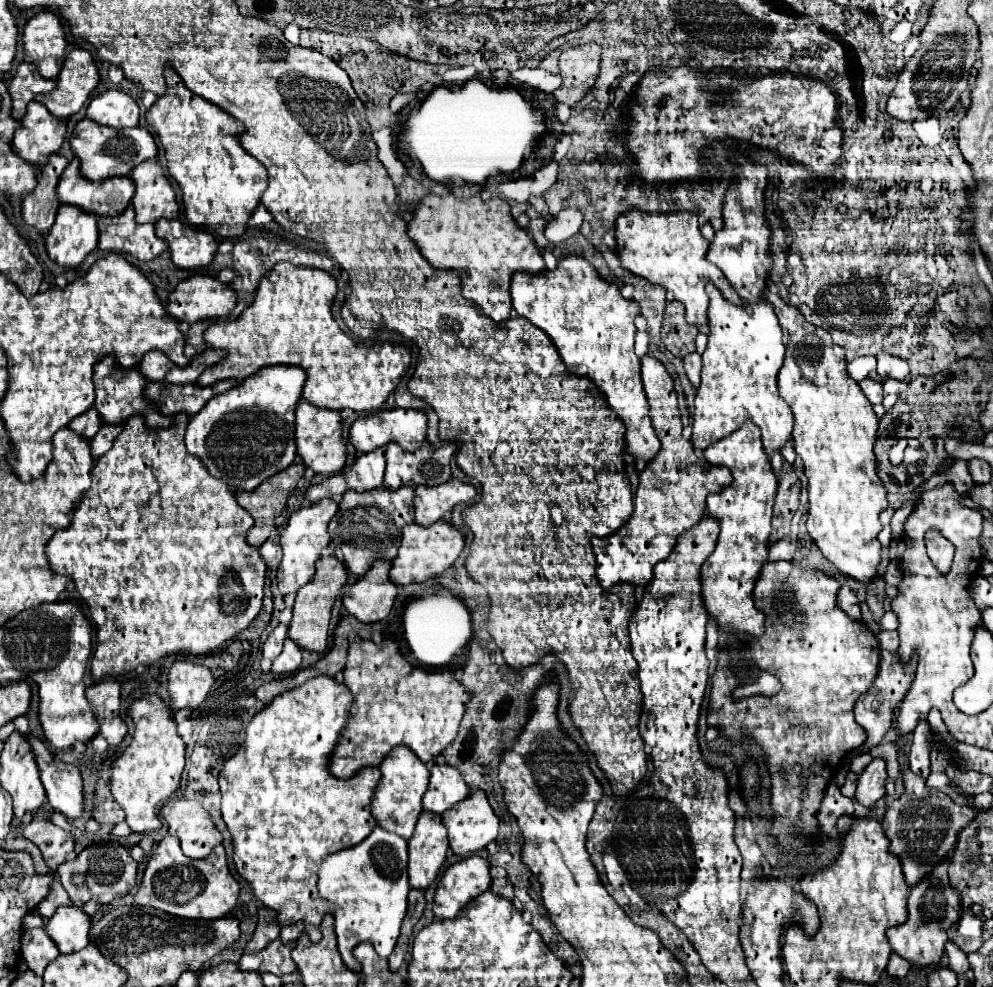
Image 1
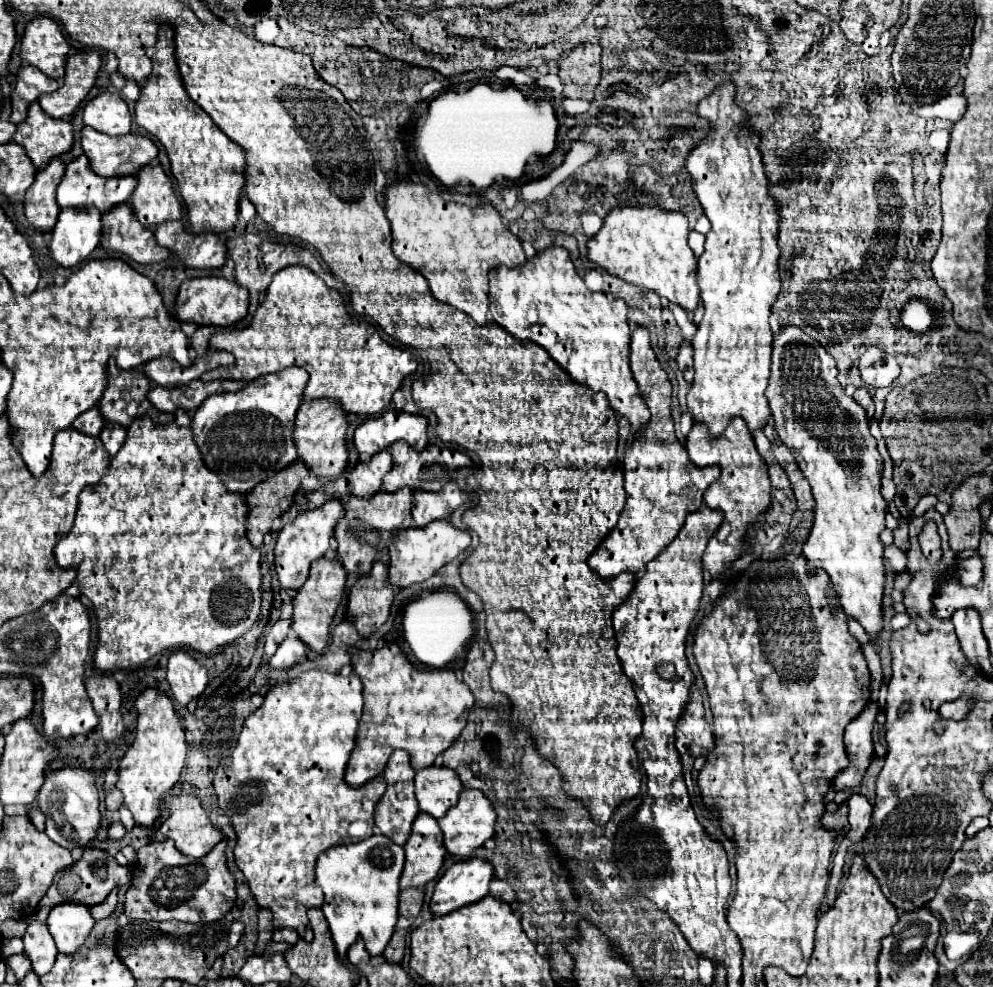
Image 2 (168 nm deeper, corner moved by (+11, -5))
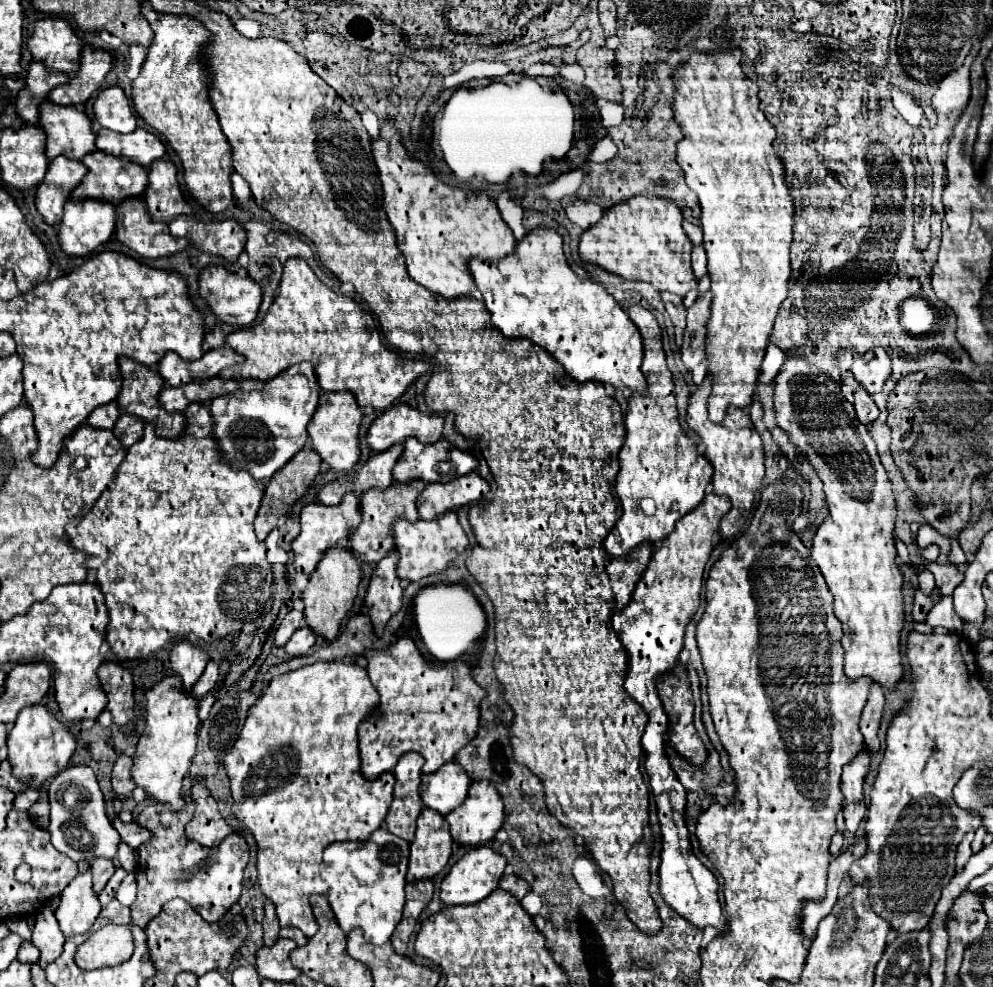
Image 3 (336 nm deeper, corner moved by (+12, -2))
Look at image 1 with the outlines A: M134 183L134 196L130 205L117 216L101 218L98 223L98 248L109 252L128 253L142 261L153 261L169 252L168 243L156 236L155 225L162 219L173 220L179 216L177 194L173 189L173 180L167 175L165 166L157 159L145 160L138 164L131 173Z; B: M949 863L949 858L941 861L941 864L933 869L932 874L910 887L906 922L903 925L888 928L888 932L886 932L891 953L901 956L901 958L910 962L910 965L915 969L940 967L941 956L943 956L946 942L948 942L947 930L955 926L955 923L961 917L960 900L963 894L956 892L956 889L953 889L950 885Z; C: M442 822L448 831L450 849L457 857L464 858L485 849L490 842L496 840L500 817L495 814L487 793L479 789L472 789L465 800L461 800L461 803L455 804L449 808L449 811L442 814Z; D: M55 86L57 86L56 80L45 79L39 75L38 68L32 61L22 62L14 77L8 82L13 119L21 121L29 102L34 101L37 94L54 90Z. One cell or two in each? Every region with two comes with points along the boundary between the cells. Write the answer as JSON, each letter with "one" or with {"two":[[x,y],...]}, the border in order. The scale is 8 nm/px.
{"A":{"two":[[131,203],[134,219],[138,223],[150,222],[153,225]]},"B":"one","C":"one","D":"one"}

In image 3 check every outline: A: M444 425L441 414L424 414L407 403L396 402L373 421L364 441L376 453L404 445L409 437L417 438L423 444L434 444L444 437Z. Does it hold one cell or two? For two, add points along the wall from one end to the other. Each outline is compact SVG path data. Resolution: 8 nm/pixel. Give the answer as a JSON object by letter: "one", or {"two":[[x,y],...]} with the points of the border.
{"A":"one"}

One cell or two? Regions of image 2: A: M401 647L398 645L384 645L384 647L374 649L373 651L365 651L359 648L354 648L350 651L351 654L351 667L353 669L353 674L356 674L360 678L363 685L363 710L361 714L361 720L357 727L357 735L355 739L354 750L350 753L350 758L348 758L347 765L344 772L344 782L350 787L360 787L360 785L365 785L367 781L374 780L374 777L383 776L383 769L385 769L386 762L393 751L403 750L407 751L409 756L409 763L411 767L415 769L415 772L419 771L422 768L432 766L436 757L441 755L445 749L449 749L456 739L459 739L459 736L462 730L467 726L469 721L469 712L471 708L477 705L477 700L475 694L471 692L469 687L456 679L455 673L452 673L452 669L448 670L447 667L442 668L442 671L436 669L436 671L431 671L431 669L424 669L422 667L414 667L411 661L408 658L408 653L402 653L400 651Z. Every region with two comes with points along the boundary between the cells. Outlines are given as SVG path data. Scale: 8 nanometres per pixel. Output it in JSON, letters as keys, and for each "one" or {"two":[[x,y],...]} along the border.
{"A":"one"}

